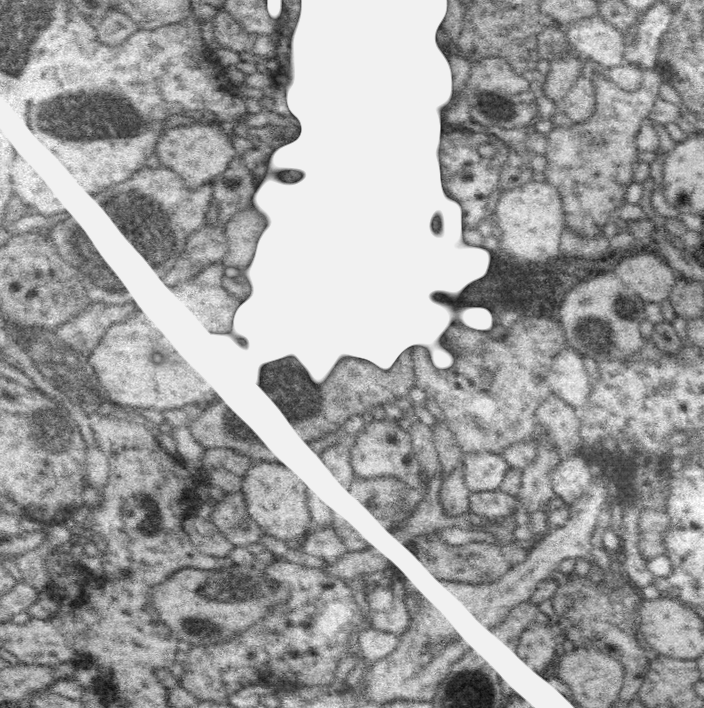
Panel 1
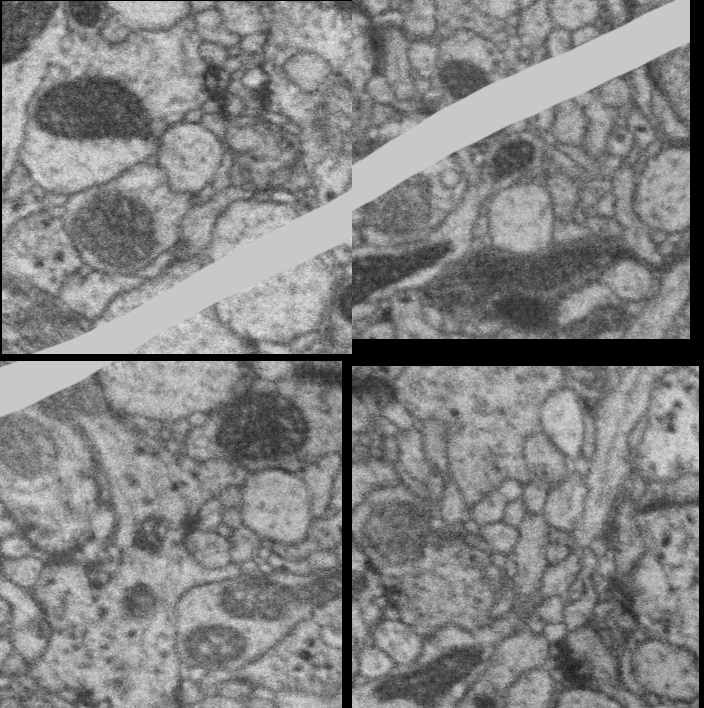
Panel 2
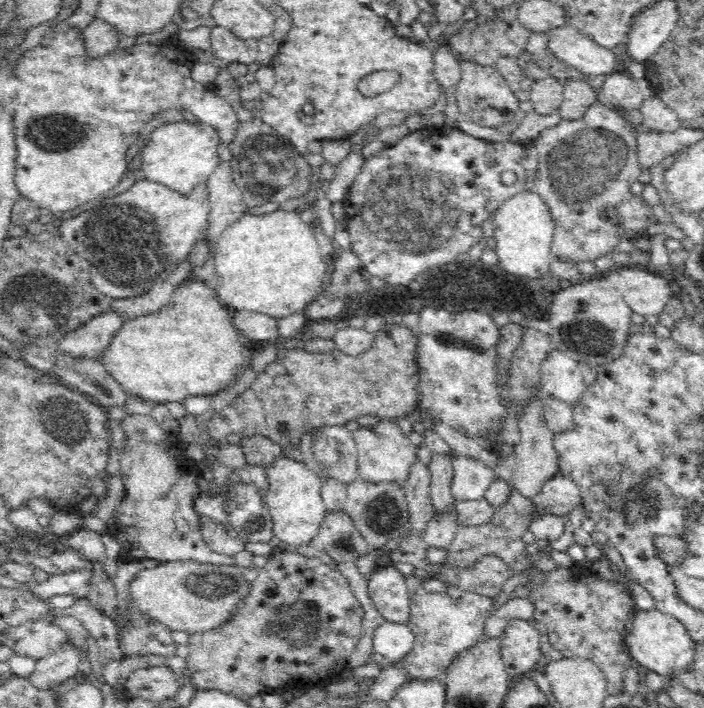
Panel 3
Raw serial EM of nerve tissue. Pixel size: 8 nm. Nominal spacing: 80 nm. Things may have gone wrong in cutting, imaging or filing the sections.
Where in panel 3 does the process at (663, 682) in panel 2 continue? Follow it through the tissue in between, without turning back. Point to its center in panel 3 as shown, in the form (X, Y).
(660, 643)

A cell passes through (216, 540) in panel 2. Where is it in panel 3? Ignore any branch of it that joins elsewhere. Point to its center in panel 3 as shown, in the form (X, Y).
(215, 533)

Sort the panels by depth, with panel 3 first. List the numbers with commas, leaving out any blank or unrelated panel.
3, 1, 2

